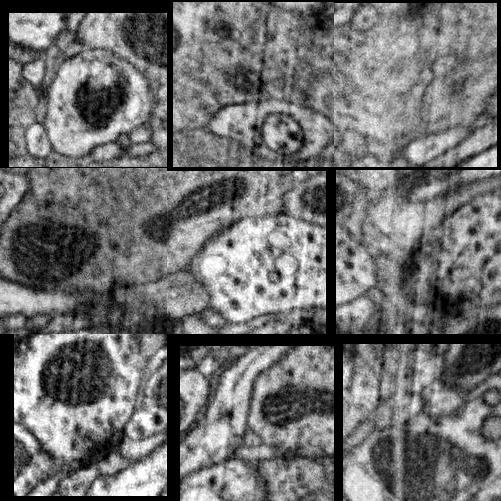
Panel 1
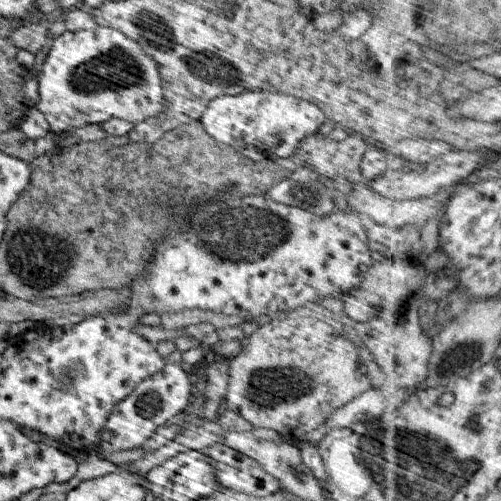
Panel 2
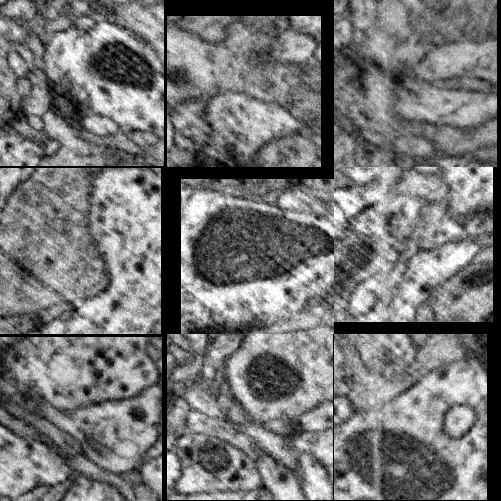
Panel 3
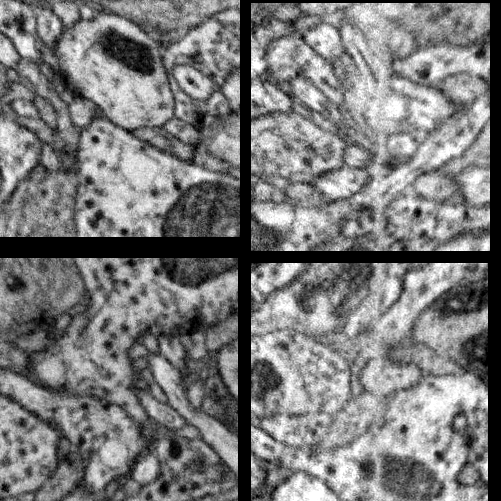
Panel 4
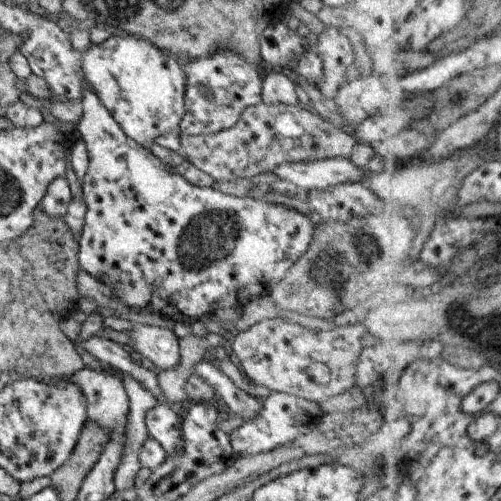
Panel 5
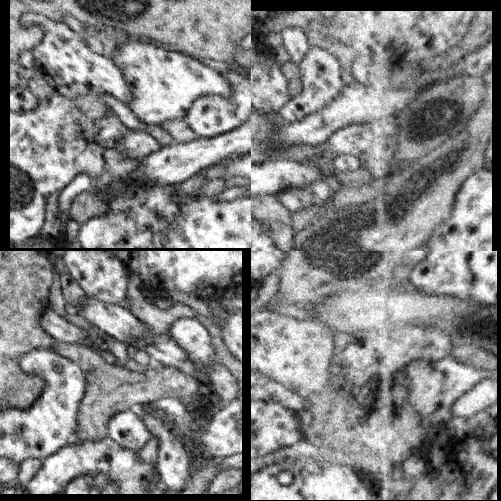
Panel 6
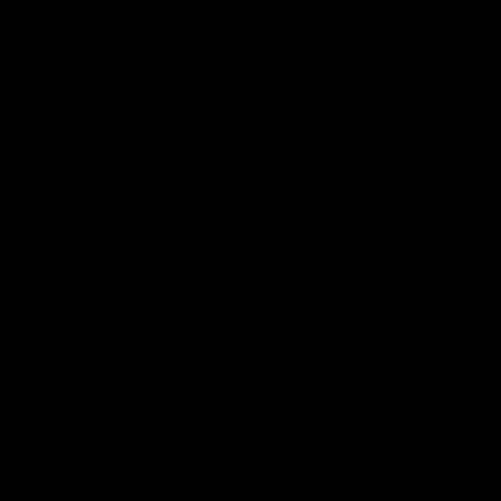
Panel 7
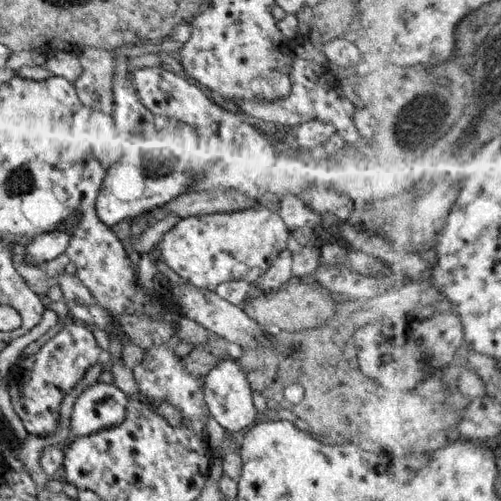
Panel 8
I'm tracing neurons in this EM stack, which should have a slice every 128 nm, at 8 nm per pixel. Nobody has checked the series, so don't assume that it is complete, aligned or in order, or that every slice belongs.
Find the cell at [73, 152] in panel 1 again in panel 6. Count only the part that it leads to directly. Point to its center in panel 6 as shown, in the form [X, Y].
[163, 82]

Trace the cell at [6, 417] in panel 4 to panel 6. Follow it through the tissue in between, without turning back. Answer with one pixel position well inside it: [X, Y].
[32, 434]

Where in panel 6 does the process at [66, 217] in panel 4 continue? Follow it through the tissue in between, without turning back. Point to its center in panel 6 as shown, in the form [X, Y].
[7, 282]

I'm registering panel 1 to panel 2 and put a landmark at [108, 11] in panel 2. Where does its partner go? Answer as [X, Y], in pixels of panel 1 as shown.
[116, 24]

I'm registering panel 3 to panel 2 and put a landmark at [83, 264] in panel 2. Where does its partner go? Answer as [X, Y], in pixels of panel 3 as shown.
[76, 265]

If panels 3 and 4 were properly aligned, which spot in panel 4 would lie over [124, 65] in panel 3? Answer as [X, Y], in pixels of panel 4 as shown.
[116, 53]

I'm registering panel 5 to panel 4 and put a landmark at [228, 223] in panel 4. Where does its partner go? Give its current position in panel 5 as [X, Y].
[239, 237]

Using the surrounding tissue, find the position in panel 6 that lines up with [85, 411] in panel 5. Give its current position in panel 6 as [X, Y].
[76, 404]

